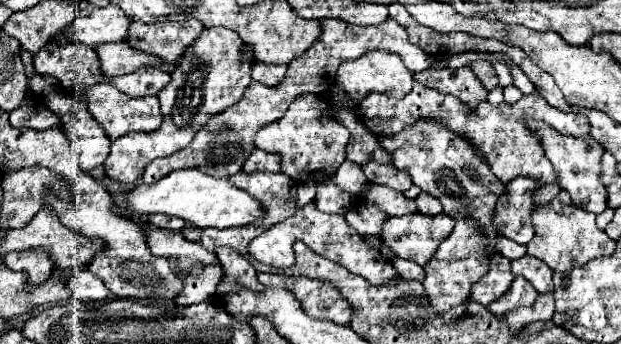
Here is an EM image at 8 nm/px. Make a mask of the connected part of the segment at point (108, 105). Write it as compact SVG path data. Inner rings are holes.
M93 84L83 90L83 100L87 102L87 112L97 120L97 124L105 130L109 140L117 140L129 132L153 132L161 126L163 116L159 110L157 96L131 98L117 90L111 84Z

